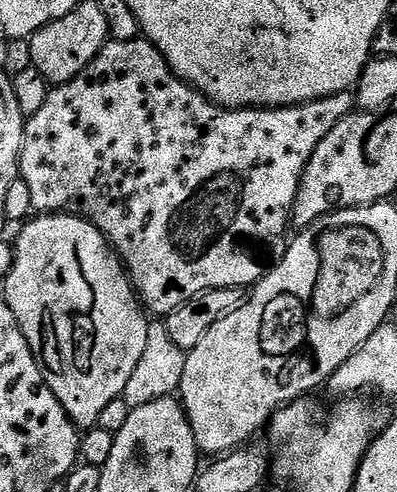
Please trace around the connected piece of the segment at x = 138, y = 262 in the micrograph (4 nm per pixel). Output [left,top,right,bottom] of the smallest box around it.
[19,39,357,315]

